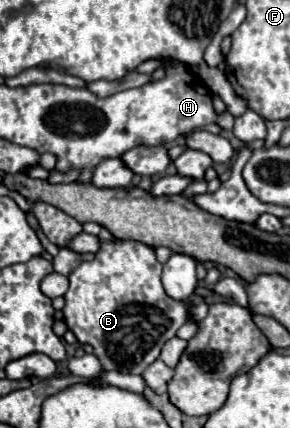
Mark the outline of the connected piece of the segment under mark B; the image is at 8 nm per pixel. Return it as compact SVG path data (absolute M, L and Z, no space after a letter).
M109 230L99 232L99 250L89 262L81 262L69 274L69 290L65 292L65 322L79 342L89 342L105 372L117 370L123 374L143 374L143 370L159 358L167 340L187 322L189 300L173 300L161 284L161 262L155 258L155 248L135 240L117 240Z

